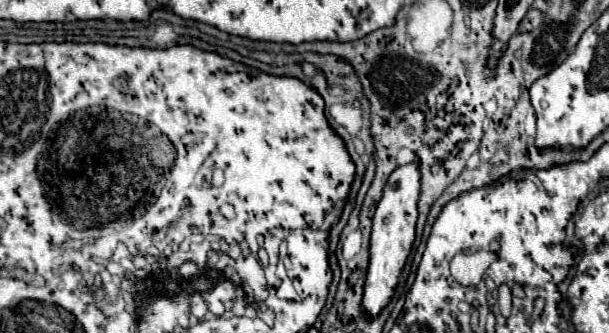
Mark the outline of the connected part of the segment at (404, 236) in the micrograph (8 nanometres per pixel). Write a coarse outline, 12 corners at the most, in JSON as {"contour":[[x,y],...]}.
{"contour":[[419,159],[377,203],[363,307],[389,303],[415,241]]}

